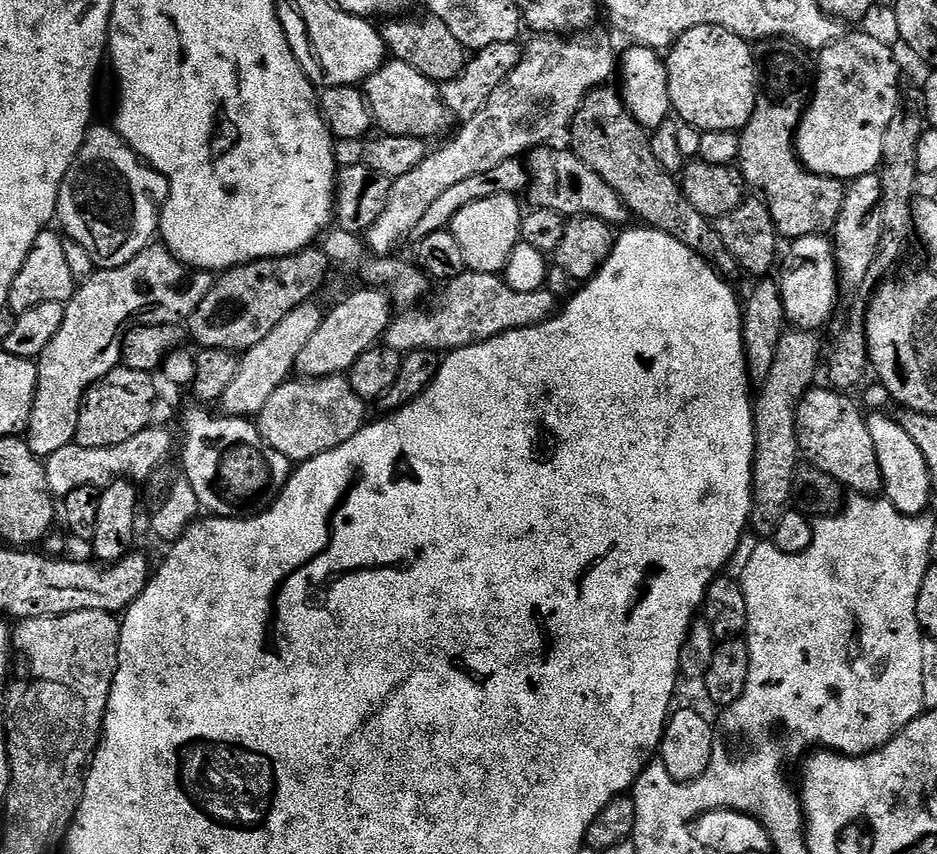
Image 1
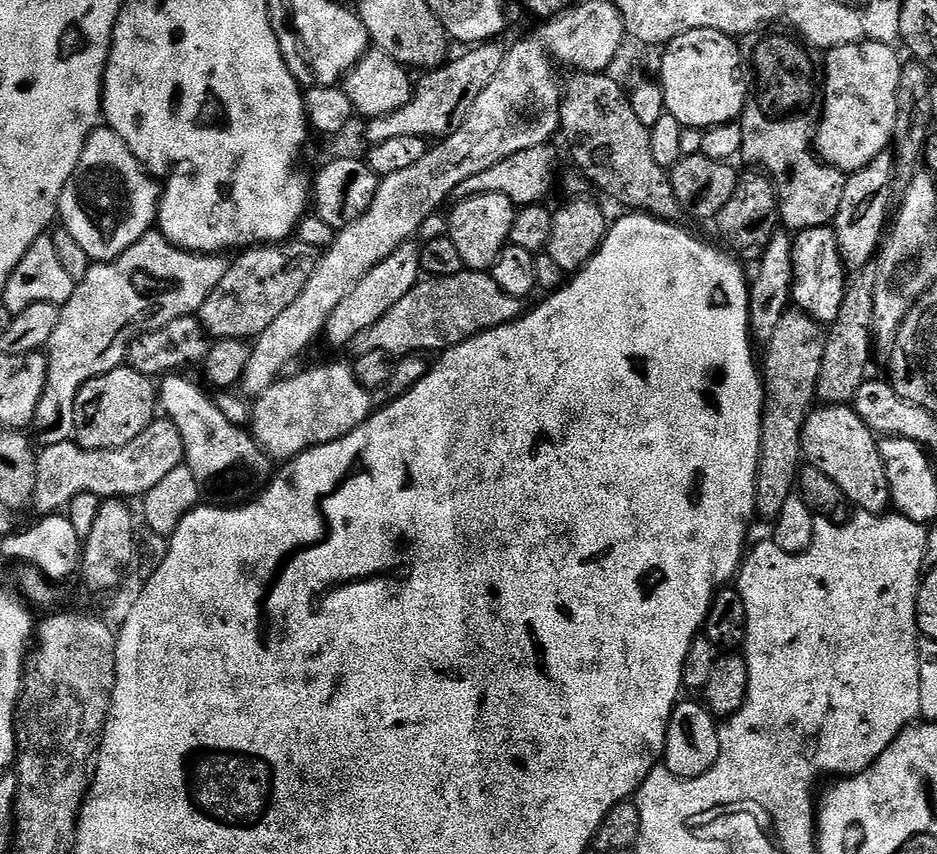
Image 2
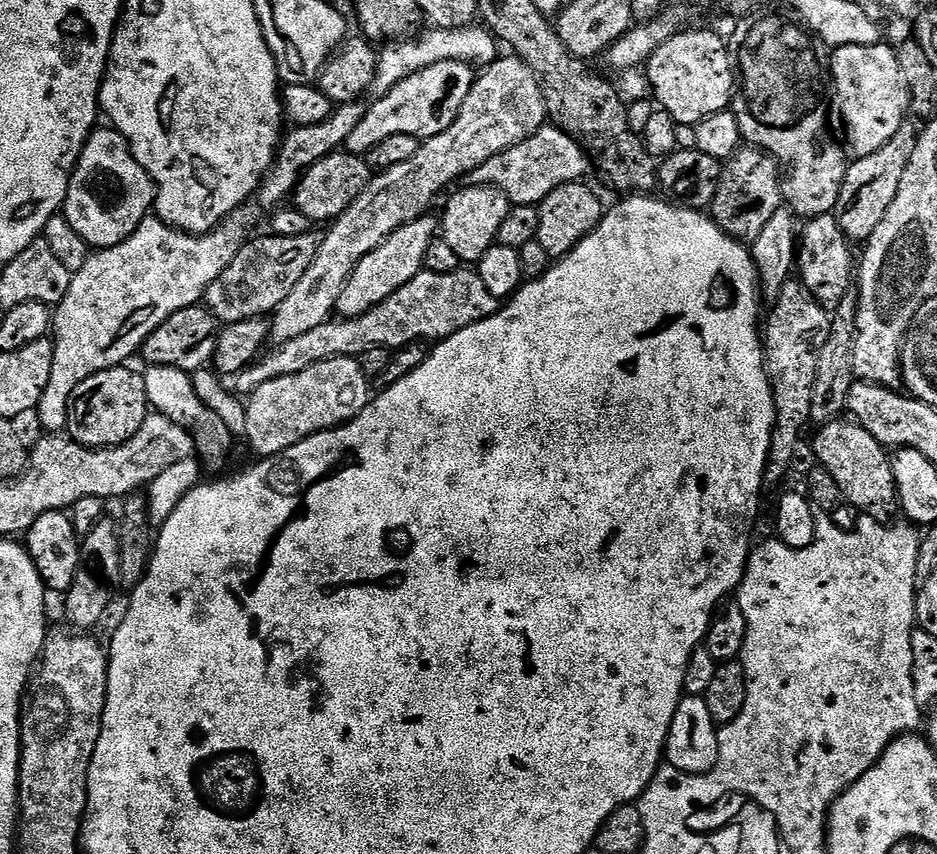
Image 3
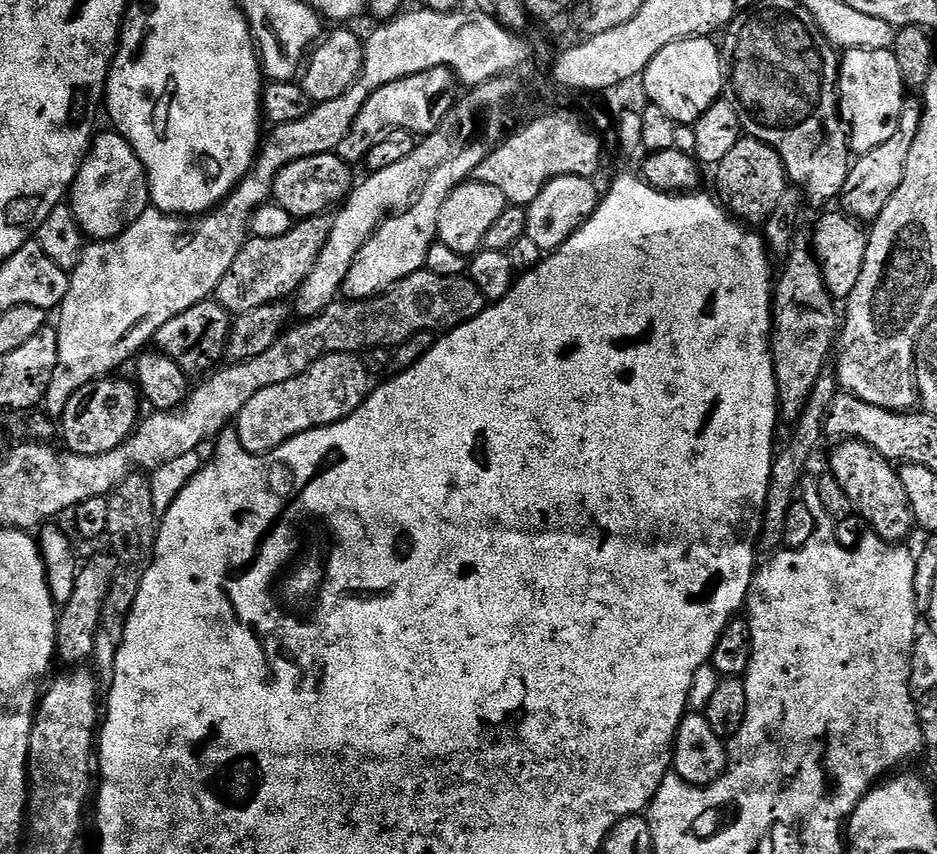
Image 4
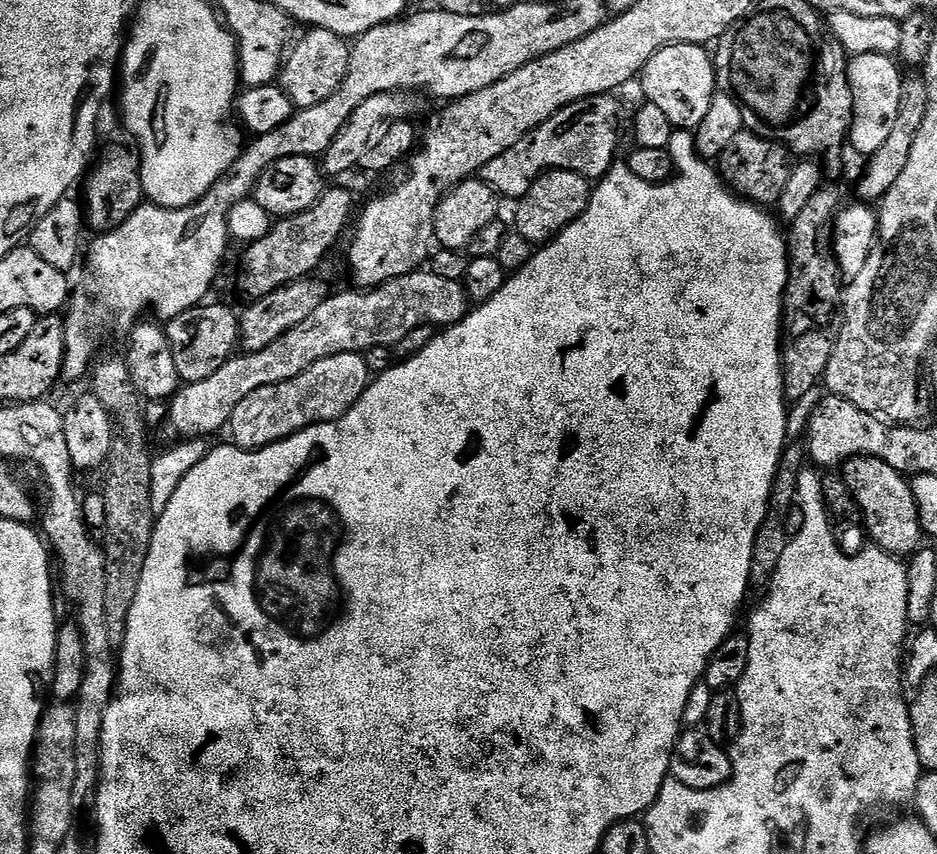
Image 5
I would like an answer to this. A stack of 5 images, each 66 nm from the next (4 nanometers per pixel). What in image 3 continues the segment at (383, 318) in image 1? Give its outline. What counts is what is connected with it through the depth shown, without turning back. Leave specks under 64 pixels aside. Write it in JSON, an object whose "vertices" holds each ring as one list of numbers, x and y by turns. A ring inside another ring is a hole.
{"vertices":[[432,214,420,216,414,222,404,224,382,246,378,246,358,266,354,266,352,277,346,282,346,290,342,290,342,298,338,298,336,312,341,317,361,316,374,306,386,302,394,290,402,290,406,282,410,282,424,268,427,247,438,236,438,220]]}

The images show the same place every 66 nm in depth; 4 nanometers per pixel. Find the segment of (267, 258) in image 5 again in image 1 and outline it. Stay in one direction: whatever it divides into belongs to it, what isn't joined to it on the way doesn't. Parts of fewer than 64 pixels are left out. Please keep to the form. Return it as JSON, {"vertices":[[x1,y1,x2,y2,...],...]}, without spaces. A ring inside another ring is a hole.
{"vertices":[[313,246,289,256,274,256,271,260,255,260,252,264,239,264,237,268,230,268,213,283,206,298,202,298,194,314,188,317,187,335,191,339,193,336,200,348,217,348,243,354,249,348,258,346,258,342,262,342,262,338,266,338,266,334,270,334,270,330,274,330,274,326,278,326,278,322,282,322,290,310,309,303,315,297,312,295,328,276,328,267,328,253,319,246]]}

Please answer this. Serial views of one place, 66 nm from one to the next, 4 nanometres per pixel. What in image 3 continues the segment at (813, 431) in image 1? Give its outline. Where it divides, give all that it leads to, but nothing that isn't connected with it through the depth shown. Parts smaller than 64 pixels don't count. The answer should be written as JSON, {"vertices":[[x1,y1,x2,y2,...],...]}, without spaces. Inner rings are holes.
{"vertices":[[837,418,823,425,812,440,812,452,821,469,838,482,845,501,860,511,867,519,888,524,897,519,900,499,896,496,896,482,889,453,883,444,870,434,870,430,852,418]]}

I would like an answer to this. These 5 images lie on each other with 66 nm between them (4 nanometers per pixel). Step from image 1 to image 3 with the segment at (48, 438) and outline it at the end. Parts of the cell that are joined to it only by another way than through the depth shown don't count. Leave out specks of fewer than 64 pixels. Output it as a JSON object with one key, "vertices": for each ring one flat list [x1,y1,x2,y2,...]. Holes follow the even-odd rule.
{"vertices":[[360,102,342,104,329,120,318,122,318,126,293,127,292,133,289,131,283,137,276,162,255,197,234,209,214,231,194,236,191,232,180,232,159,218,149,218,141,222,126,242,89,255,86,266,72,273,70,290,66,290,62,302,54,308,50,382,46,382,38,409,45,433,60,434,67,429,70,396,86,378,130,361,132,355,135,357,139,353,145,338,154,334,170,314,195,308,207,297,208,288,222,270,238,258,238,250,242,250,249,239,248,228,259,226,264,208,283,205,283,200,293,195,296,183,307,168,325,160,330,153,341,151,354,126,362,122,364,110,365,105]]}

